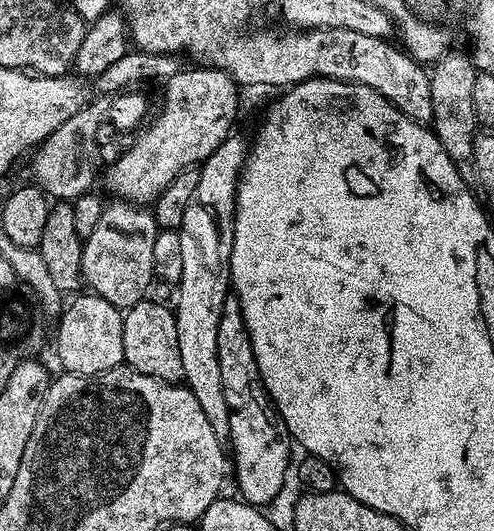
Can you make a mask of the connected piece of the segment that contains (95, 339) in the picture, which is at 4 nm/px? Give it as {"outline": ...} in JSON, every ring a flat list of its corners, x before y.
{"outline":[[87,292,85,296,75,296,75,301,71,305,69,302,57,318,58,361,65,372,91,377,123,364,124,313,108,303,108,299,100,299,95,293]]}

